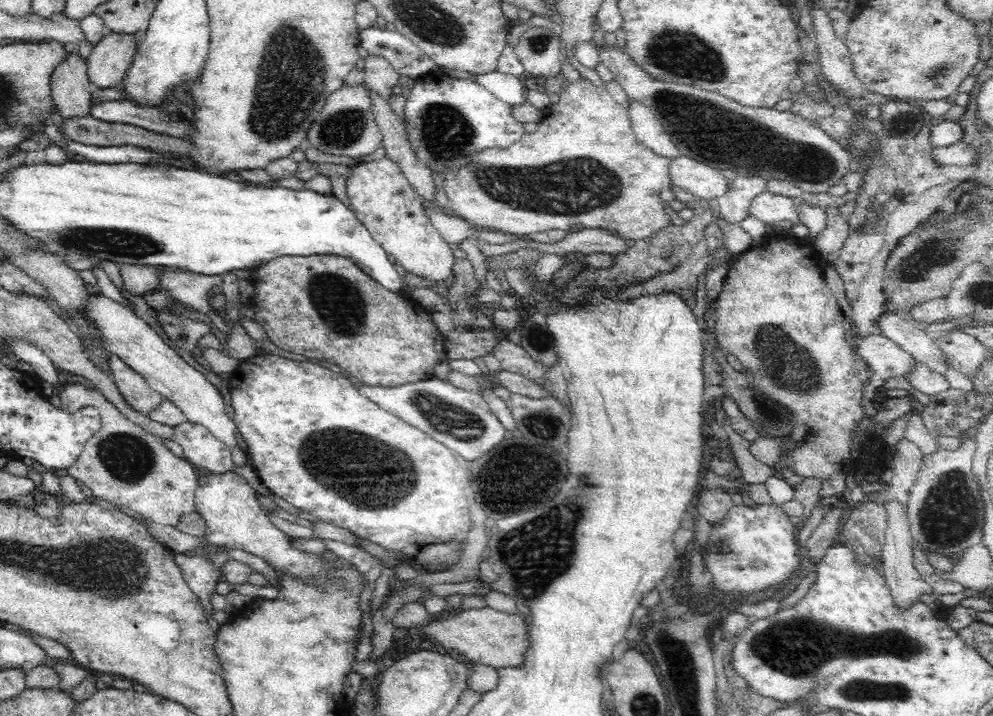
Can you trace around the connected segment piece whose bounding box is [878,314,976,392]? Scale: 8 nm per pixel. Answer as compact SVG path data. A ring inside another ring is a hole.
M893 314L880 315L878 325L884 329L884 336L898 343L900 348L904 348L916 359L917 364L942 376L952 388L976 392L973 377L968 377L966 373L954 367L944 350L938 347L926 331L914 328L908 321Z

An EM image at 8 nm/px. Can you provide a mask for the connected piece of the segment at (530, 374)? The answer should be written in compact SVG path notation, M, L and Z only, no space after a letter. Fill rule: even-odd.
M505 339L500 346L496 346L493 351L494 356L500 361L501 368L504 371L515 372L524 376L527 379L532 379L538 384L542 384L547 378L544 375L544 370L530 360L519 346L508 342Z

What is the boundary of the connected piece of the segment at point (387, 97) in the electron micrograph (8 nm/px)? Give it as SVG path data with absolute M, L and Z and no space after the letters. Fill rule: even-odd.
M366 57L364 83L380 101L392 102L392 97L399 95L399 79L399 74L386 61L378 57Z

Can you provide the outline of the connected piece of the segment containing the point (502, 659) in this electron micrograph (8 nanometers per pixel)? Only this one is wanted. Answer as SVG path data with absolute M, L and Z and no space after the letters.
M487 606L462 611L453 618L432 622L424 628L433 642L444 645L444 647L456 648L458 652L474 660L476 664L496 669L522 670L526 664L526 652L530 650L530 644L532 644L531 623L528 617L521 612L500 612Z

